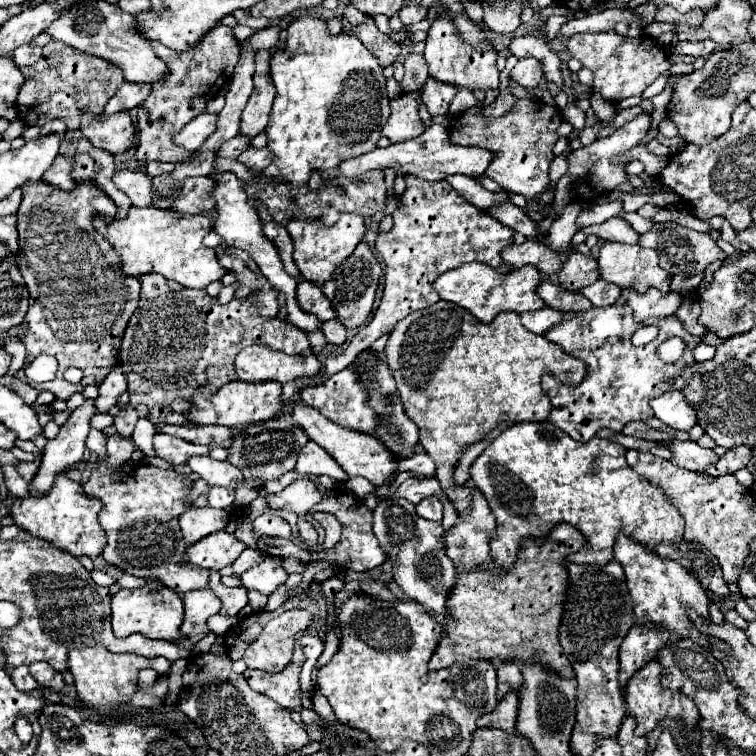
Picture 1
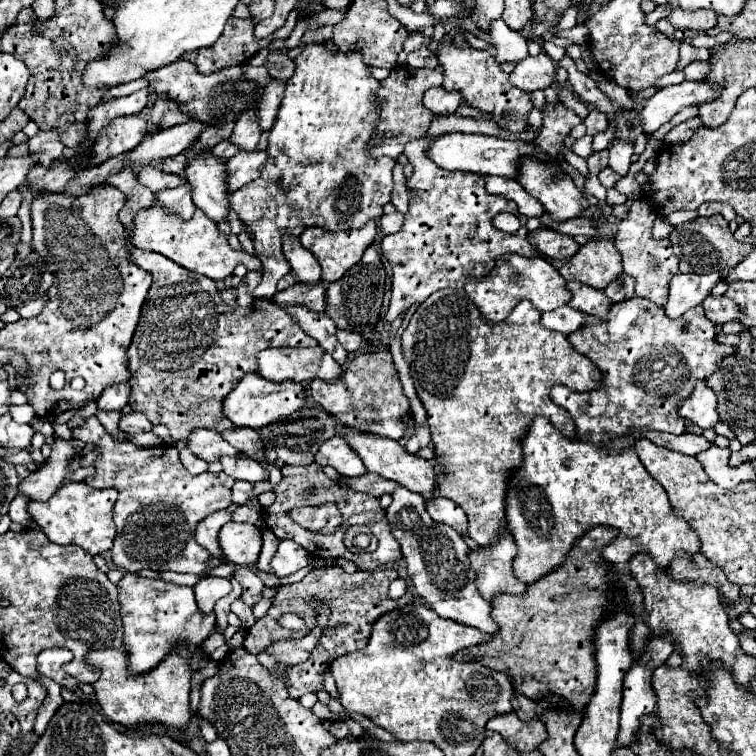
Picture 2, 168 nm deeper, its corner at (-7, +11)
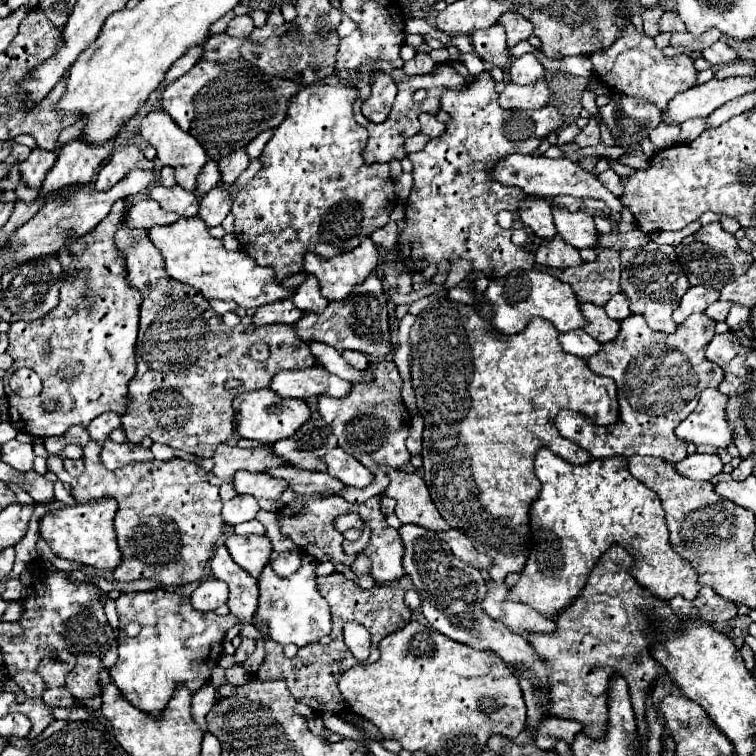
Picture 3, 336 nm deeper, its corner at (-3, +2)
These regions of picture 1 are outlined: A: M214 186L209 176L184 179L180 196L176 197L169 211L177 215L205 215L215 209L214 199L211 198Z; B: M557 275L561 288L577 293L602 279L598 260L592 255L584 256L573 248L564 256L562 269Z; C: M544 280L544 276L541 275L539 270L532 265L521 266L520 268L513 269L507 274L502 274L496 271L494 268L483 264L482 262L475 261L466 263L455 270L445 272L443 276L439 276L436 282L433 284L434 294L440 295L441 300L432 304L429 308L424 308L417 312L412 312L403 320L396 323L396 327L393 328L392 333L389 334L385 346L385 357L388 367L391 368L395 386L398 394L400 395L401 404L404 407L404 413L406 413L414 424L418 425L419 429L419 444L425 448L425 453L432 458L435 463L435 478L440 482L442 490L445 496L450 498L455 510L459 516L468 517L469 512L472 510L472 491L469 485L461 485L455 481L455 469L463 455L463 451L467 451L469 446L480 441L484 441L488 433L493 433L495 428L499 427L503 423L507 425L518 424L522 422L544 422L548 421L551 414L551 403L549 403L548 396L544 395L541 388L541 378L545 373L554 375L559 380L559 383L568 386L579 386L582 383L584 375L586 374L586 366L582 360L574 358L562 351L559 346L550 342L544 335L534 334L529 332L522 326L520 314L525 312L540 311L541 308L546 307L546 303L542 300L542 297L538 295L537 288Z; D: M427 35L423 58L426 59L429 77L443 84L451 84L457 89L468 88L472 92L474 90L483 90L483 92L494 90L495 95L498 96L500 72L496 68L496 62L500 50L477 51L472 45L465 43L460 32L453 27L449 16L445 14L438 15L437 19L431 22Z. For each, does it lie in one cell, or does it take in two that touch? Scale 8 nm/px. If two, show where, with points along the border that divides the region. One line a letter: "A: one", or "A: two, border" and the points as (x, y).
A: one
B: one
C: two, border (441, 299), (464, 307), (485, 323), (490, 322), (501, 311), (511, 310), (519, 314)
D: one

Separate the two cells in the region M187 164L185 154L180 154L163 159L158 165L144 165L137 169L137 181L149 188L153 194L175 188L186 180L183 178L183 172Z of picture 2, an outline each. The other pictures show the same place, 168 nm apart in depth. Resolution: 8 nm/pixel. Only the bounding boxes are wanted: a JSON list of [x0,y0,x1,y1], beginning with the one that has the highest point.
[[158,154,188,175],[137,165,185,194]]

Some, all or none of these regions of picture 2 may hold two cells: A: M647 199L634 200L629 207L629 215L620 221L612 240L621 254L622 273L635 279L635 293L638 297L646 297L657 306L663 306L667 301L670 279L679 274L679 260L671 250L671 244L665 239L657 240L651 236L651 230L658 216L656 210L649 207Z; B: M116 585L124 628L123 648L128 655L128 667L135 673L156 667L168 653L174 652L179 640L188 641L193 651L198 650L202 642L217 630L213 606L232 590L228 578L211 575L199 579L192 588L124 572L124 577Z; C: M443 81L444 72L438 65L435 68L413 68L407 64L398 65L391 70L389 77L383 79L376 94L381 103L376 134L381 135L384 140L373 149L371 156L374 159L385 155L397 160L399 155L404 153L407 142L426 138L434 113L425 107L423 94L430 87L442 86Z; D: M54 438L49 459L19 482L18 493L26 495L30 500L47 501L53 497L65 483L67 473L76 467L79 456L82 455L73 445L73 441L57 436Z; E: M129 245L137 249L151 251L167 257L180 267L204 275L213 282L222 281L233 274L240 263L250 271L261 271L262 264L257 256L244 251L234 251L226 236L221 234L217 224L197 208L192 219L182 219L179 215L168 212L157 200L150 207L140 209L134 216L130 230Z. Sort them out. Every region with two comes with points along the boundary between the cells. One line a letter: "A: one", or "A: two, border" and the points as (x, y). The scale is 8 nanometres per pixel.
A: one
B: two, border (193, 588), (196, 606), (204, 613), (212, 612)
C: one
D: one
E: one

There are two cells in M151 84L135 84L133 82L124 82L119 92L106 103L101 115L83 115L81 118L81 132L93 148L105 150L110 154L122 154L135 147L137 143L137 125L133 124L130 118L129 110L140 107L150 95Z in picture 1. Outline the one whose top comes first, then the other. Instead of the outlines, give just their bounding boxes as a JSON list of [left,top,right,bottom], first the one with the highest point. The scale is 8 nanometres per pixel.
[[101,82,151,119],[81,111,137,155]]

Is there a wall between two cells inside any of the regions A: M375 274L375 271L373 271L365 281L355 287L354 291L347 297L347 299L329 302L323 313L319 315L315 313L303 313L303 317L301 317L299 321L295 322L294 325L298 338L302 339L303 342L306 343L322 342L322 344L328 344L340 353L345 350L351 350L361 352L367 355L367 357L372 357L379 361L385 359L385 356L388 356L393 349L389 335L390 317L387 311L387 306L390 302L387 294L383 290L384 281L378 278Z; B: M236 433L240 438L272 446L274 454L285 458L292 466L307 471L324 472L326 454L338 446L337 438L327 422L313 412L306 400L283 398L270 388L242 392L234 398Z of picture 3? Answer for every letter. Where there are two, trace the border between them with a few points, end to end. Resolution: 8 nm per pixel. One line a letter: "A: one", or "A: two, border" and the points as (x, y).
A: one
B: two, border (311, 418), (294, 434), (279, 439), (271, 445)

